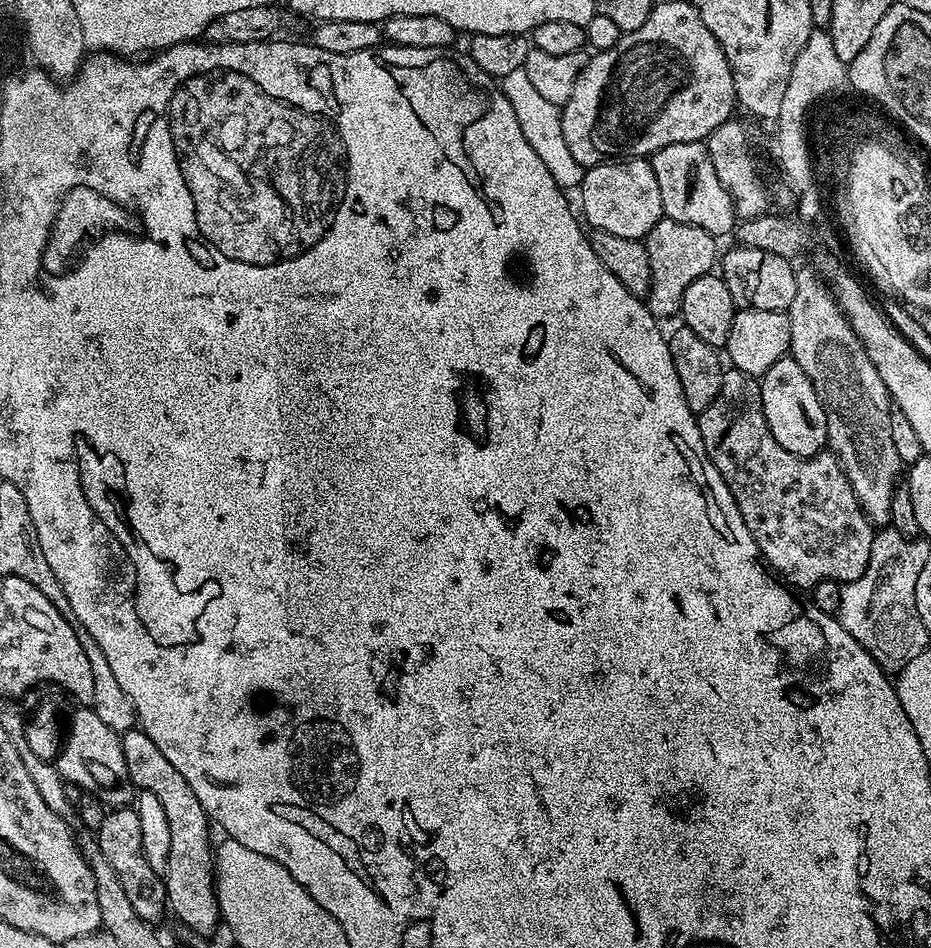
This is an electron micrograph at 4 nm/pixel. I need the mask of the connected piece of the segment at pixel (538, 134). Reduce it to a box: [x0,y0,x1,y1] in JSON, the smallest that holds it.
[499,67,586,190]

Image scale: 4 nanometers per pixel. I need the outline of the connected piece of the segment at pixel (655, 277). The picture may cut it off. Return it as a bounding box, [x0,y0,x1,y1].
[643,218,718,321]

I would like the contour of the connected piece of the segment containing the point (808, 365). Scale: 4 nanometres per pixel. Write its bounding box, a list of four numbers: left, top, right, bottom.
[786,267,902,526]

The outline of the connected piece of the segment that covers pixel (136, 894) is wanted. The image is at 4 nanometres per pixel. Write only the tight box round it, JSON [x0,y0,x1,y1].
[98,806,168,922]

